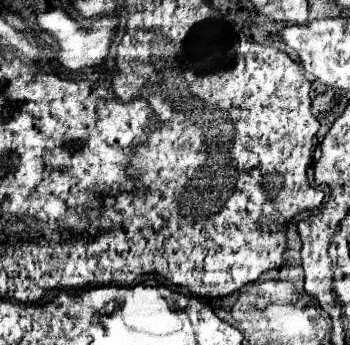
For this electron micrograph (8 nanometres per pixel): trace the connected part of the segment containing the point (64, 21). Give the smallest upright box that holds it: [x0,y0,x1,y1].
[36,8,118,70]

